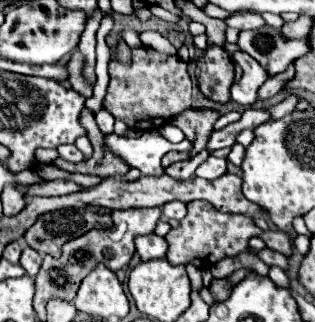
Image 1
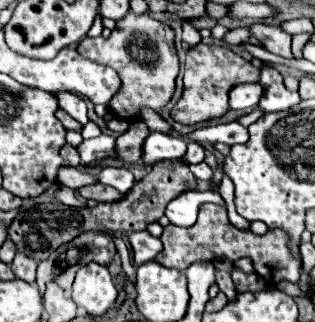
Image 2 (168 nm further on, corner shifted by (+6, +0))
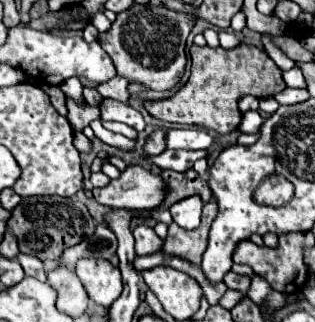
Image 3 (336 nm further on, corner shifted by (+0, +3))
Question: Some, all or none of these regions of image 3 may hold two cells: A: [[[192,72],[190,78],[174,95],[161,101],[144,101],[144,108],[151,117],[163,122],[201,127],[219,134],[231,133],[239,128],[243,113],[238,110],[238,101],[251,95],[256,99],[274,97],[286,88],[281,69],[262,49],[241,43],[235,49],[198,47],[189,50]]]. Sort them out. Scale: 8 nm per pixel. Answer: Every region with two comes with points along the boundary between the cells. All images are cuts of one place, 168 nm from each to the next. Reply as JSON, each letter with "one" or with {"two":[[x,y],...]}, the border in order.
{"A":"one"}

